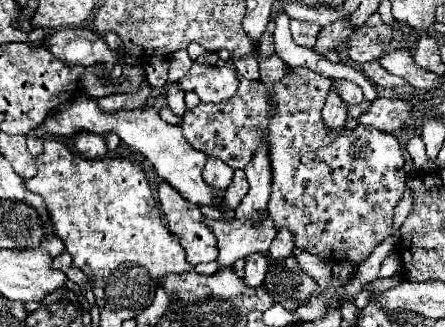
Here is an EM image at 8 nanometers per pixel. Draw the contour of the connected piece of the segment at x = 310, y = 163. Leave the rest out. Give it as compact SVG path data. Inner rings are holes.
M292 67L272 85L272 91L268 91L264 81L242 79L236 95L228 101L200 103L194 109L186 109L182 115L182 129L186 141L194 149L204 151L208 157L214 155L222 159L232 169L244 169L254 157L256 149L266 143L270 147L268 157L272 167L268 215L274 221L274 227L288 229L298 249L306 249L324 261L362 263L368 259L372 249L392 233L392 213L406 187L404 149L394 135L368 125L358 125L352 131L328 129L320 113L330 85L330 77L308 67Z

